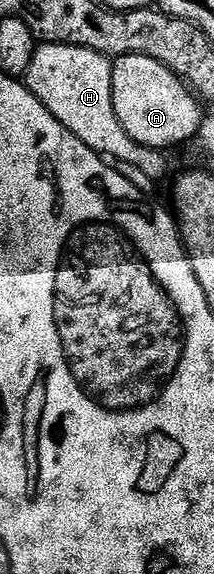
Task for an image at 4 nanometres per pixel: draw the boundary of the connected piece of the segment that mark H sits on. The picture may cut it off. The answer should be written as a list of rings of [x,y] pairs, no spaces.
[[[40,44],[27,68],[25,84],[31,94],[93,152],[112,162],[124,161],[151,181],[163,181],[171,173],[171,161],[167,158],[170,156],[164,150],[138,145],[123,130],[113,111],[112,64],[112,58],[85,47]]]

